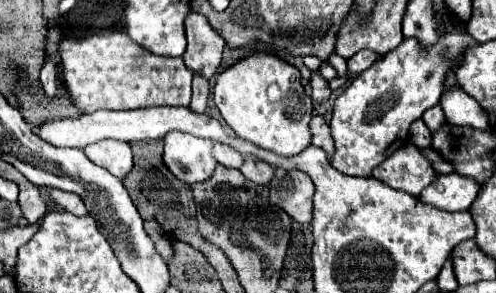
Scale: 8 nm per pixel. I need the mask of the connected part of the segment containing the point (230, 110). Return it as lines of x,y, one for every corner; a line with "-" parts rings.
252,53
224,69
214,87
214,101
222,119
236,135
260,149
292,157
310,145
312,135
308,123
314,111
312,99
302,87
300,71
278,55

